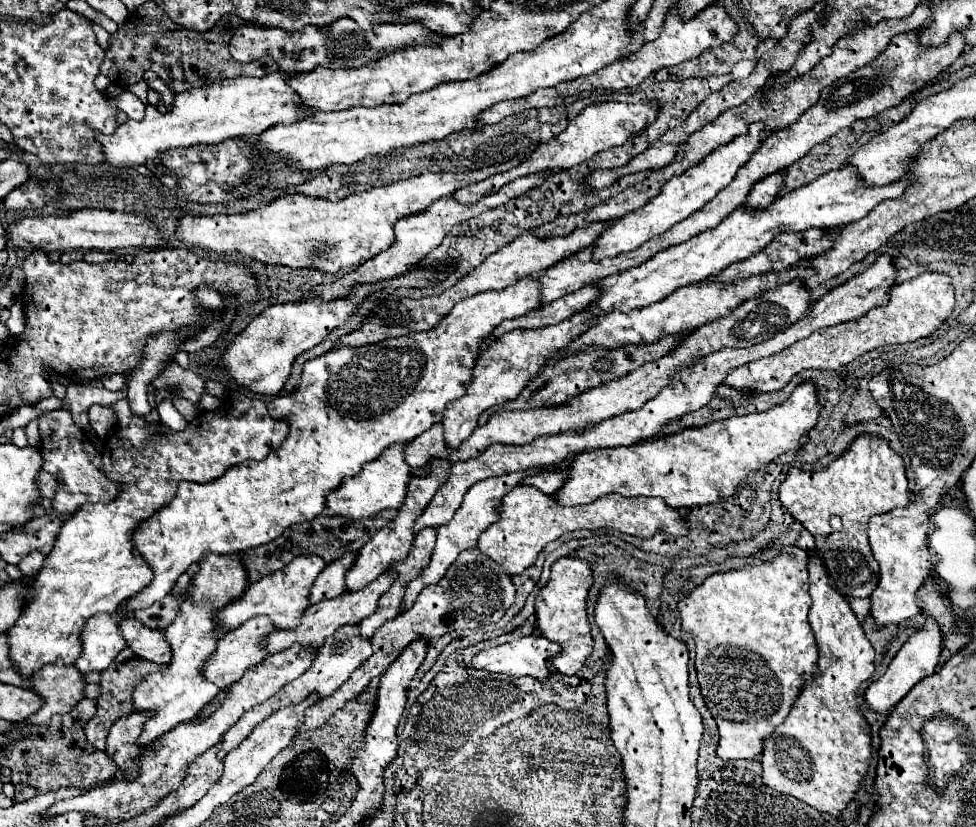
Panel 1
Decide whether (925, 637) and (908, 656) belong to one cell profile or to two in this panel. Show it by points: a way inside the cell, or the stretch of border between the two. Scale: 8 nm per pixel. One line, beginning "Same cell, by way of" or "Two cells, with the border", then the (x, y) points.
Same cell, by way of (916, 646)

